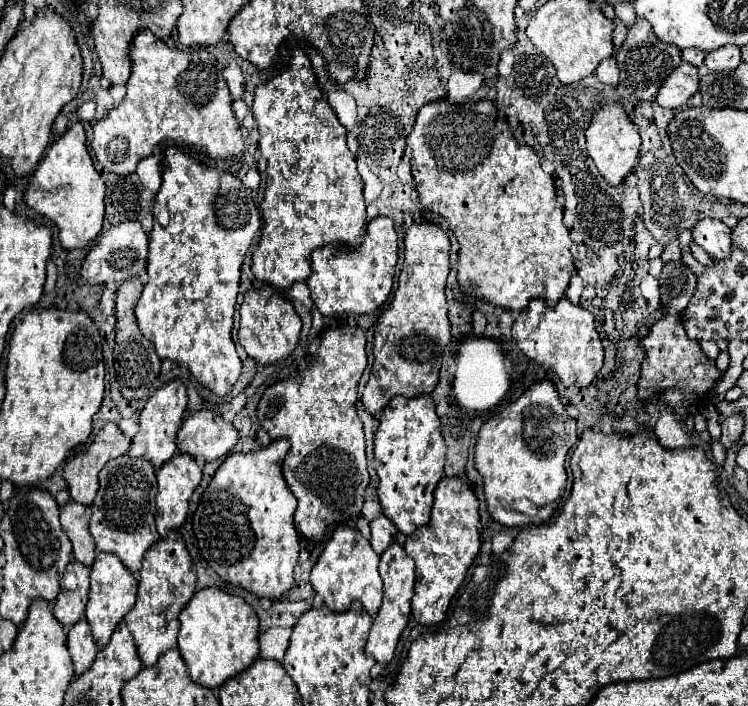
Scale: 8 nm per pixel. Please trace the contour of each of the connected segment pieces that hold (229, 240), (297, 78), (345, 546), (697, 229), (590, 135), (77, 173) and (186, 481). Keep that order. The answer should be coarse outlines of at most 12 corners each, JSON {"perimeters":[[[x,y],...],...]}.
{"perimeters":[[[162,161],[136,323],[226,397],[252,191]],[[304,51],[254,97],[258,281],[290,289],[368,225]],[[350,527],[328,539],[310,583],[330,611],[382,603],[380,555]],[[702,219],[692,229],[712,259],[732,251],[732,231],[718,219]],[[618,103],[596,111],[586,149],[620,185],[638,161],[640,135]],[[82,123],[50,145],[24,203],[66,251],[100,235],[104,181]],[[176,453],[156,471],[156,527],[176,531],[202,481],[196,459]]]}

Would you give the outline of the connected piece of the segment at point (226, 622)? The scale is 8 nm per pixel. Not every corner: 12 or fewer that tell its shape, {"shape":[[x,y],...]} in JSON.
{"shape":[[200,589],[180,613],[190,679],[218,689],[258,657],[258,617]]}

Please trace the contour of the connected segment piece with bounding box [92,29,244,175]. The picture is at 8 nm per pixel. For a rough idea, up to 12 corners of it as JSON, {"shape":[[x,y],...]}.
{"shape":[[130,43],[124,101],[94,123],[104,171],[132,175],[162,141],[242,155],[206,49]]}

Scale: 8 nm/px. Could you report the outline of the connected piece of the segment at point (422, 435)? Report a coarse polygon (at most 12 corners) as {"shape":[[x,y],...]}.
{"shape":[[430,395],[394,397],[374,433],[382,513],[430,521],[446,443]]}

